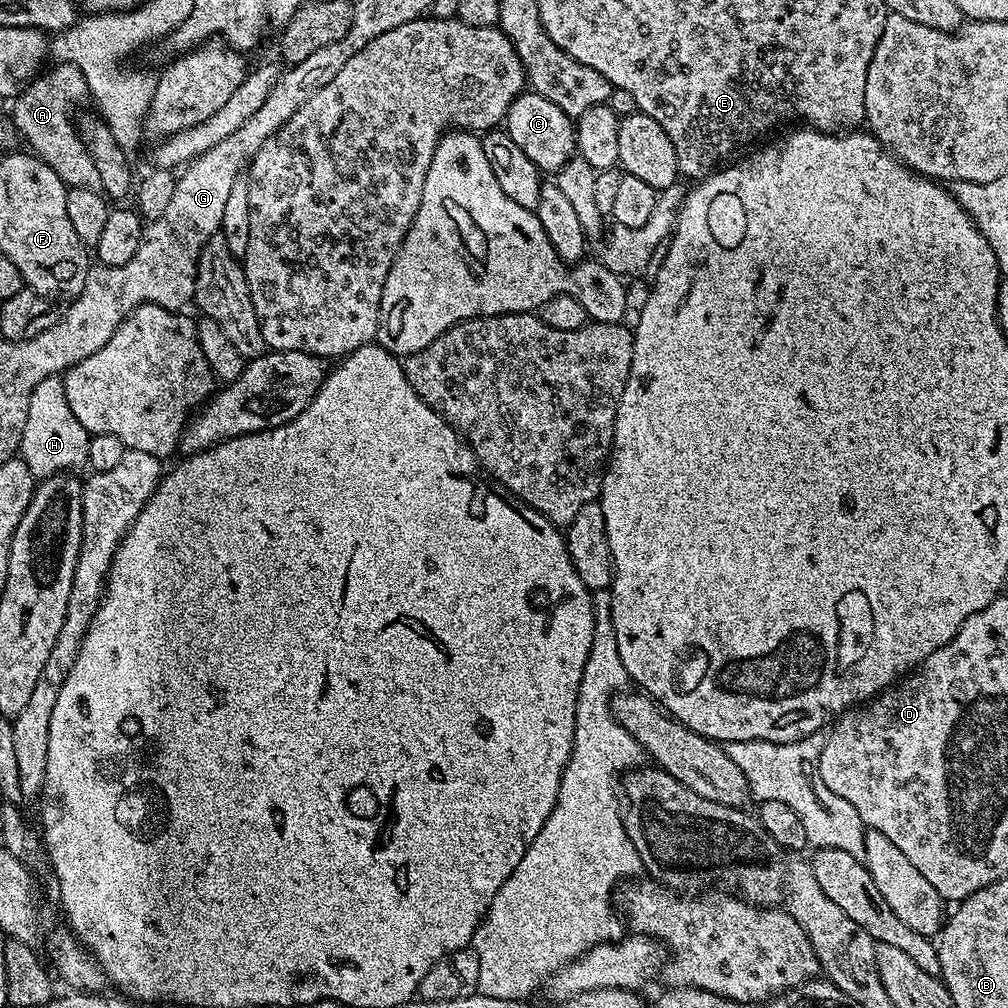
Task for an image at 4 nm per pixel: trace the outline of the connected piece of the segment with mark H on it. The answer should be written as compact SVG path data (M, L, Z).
M51 376L50 378L45 378L43 382L38 382L38 386L34 386L34 394L30 394L30 411L26 414L26 430L22 430L22 442L18 445L18 456L19 459L23 460L24 465L28 467L30 470L30 474L35 476L37 481L45 480L46 478L50 478L51 476L59 476L61 474L68 474L71 473L73 470L80 470L76 468L84 468L85 465L88 463L88 441L90 439L90 434L86 430L86 426L82 426L82 422L78 422L78 418L74 418L74 410L70 410L70 402L66 402L66 386L64 385L63 379L60 376Z

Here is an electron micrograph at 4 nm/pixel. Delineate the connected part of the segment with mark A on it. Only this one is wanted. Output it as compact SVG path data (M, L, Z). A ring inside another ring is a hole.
M56 64L49 72L48 70L49 68L41 71L34 81L27 84L20 95L11 101L12 124L24 135L29 144L27 147L39 156L42 162L46 162L46 166L50 166L50 170L54 170L54 174L58 174L58 178L62 178L64 184L69 188L91 188L97 183L96 163L90 158L87 146L78 135L74 116L72 120L72 111L75 110L76 104L89 99L88 83L76 64Z

